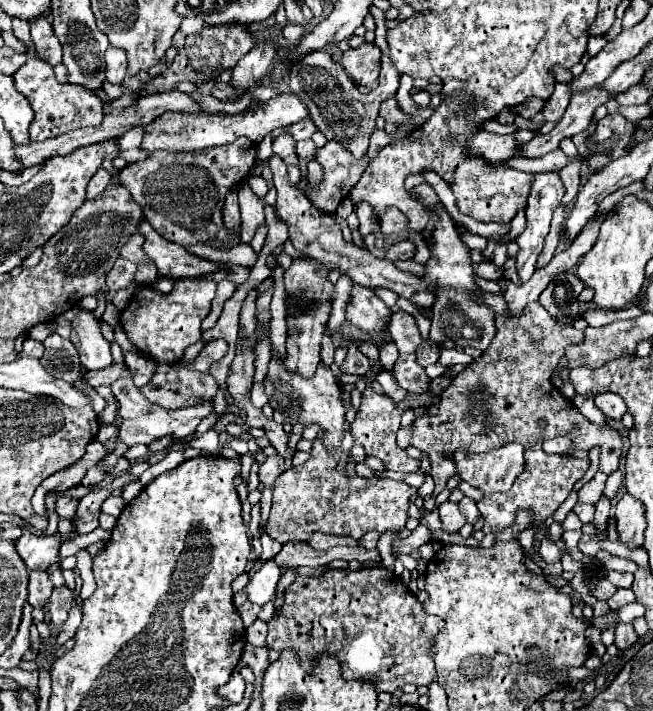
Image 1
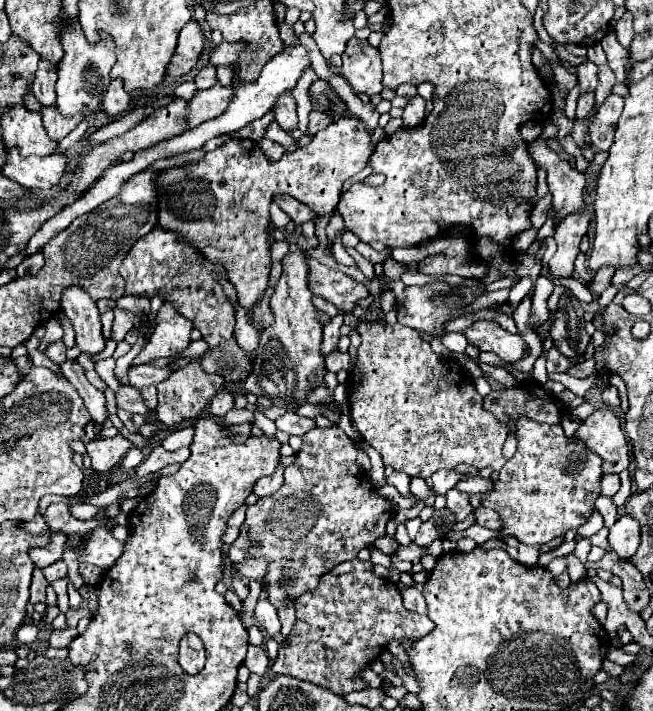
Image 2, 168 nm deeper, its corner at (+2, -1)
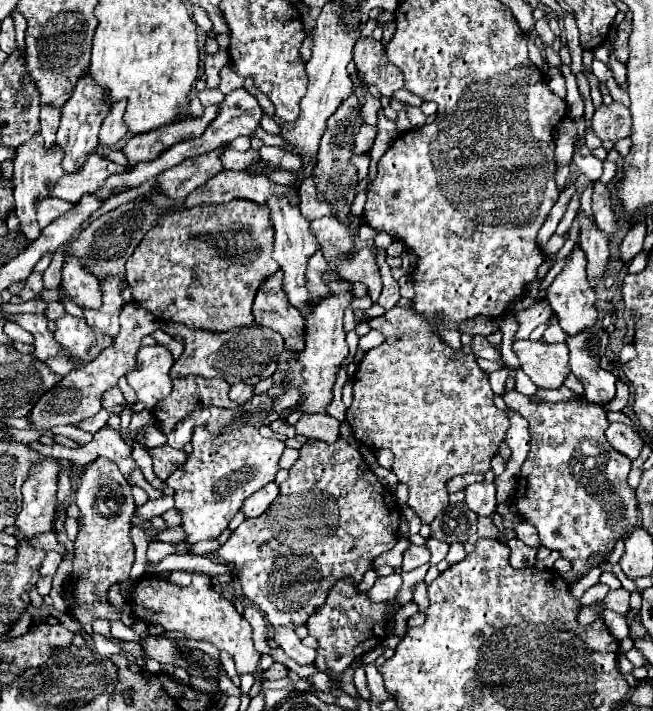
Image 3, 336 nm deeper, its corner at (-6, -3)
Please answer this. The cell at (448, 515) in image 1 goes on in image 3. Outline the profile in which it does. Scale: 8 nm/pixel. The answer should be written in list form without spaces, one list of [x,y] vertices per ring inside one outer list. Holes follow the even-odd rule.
[[[478,482],[466,486],[466,504],[478,516],[490,516],[496,512],[496,486],[494,482]]]

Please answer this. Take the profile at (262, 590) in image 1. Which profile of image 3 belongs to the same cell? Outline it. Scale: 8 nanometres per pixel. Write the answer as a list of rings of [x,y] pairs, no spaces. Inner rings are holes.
[[[284,626],[274,628],[274,640],[298,664],[312,664],[312,660],[316,656],[316,650],[314,648],[306,648],[292,628],[284,628]]]

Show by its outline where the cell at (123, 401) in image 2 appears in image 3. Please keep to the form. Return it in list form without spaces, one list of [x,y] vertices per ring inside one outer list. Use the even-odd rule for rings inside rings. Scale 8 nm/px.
[[[118,386],[110,388],[108,392],[104,392],[102,396],[102,406],[110,412],[110,414],[120,414],[122,408],[126,406],[126,398],[122,396],[122,390]]]

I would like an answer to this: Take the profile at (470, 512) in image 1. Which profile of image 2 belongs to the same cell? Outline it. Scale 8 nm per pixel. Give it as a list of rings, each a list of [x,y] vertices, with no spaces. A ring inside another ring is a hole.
[[[478,508],[476,512],[476,522],[484,528],[490,528],[490,530],[500,530],[500,526],[504,526],[504,522],[500,522],[500,516],[494,514],[494,510],[488,510],[488,508]]]

